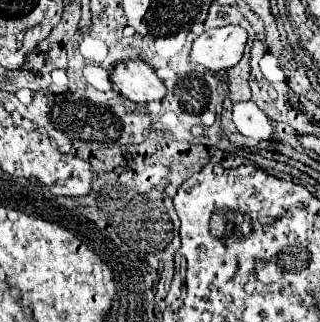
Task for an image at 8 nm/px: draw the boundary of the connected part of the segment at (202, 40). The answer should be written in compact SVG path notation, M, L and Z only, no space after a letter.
M241 26L207 30L195 38L191 48L191 62L211 72L223 72L233 68L241 60L245 44L247 32Z

